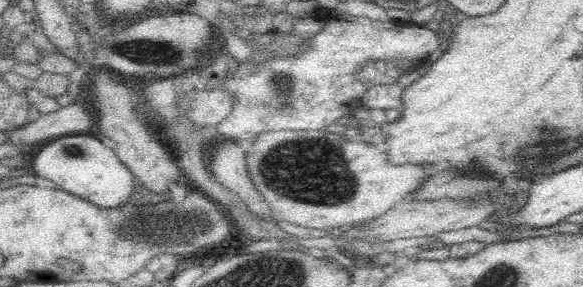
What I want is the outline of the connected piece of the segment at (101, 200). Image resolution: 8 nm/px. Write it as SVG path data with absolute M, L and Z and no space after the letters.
M77 133L47 140L47 144L35 152L33 168L37 174L52 181L55 187L81 196L96 206L111 208L133 202L129 200L133 194L133 176L113 154L111 146L105 144L105 138L97 142L87 134Z

